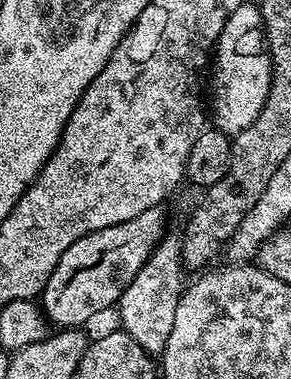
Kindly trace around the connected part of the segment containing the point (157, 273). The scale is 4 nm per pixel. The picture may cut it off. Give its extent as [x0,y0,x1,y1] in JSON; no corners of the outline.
[118,235,186,355]

